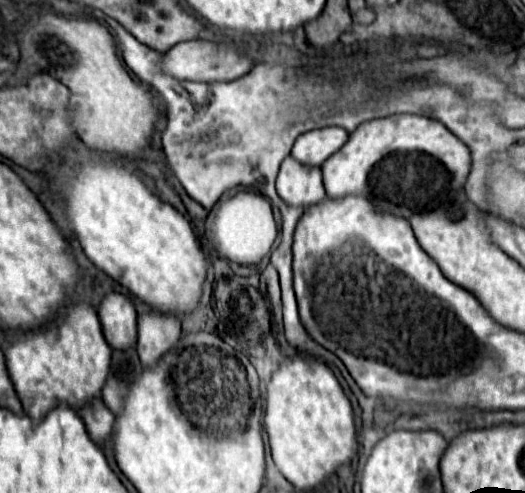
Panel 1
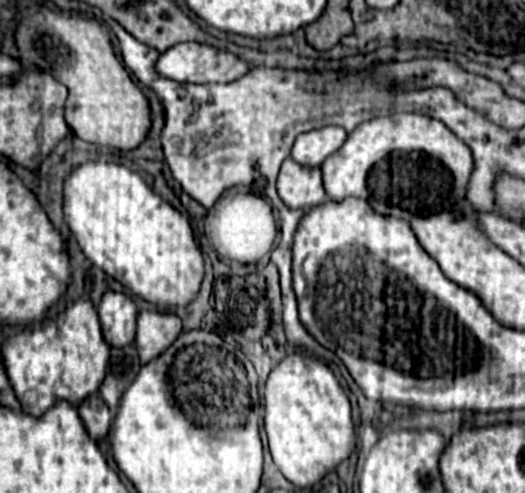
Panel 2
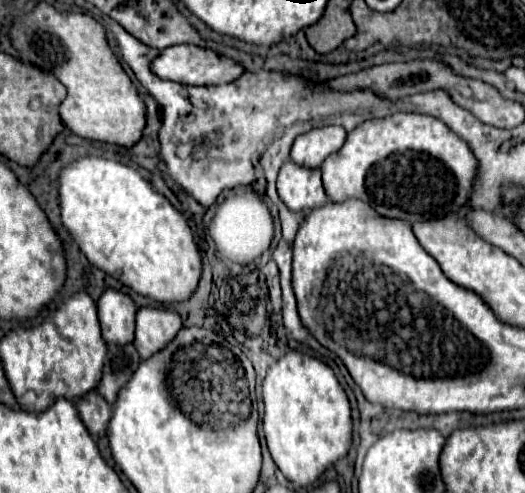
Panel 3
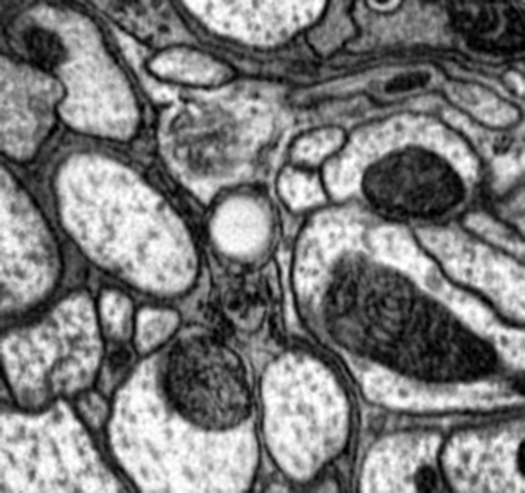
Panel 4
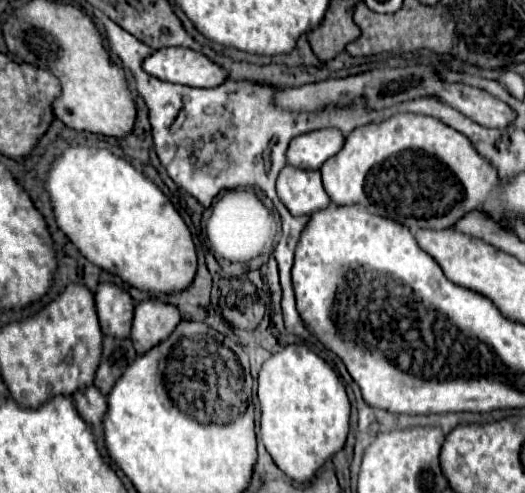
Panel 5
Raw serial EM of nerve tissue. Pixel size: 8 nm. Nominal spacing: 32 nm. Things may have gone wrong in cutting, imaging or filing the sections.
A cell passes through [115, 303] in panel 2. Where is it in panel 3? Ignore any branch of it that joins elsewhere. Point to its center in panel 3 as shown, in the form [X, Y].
[116, 312]

